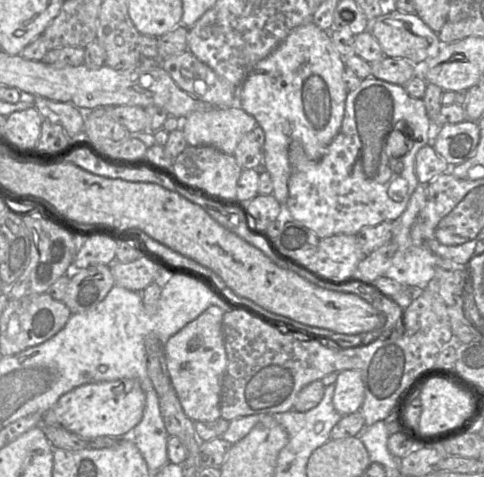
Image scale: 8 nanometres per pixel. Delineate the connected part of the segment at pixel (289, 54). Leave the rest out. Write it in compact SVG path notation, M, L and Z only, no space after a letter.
M309 21L293 29L270 55L257 62L237 91L237 104L253 116L264 131L262 165L271 176L272 195L284 208L291 176L290 145L299 143L310 160L319 160L341 128L348 94L343 81L345 69L344 58L333 47L330 32Z

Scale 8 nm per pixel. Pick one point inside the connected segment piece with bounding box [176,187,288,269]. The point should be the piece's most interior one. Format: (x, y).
(230, 218)

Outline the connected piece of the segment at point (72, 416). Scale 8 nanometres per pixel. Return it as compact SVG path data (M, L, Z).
M132 378L87 383L62 395L53 406L57 422L85 440L97 437L128 437L141 421L146 397L140 383Z

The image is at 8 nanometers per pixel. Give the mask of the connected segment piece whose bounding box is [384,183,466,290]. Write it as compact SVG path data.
M420 184L412 193L408 204L403 213L392 222L393 237L389 241L394 241L397 244L397 251L392 258L391 265L385 271L384 276L391 278L401 284L408 285L414 290L423 290L432 279L438 269L456 270L465 268L466 265L461 265L452 260L445 259L433 253L426 246L415 245L411 238L411 229L415 223L417 216L426 202L426 184Z

